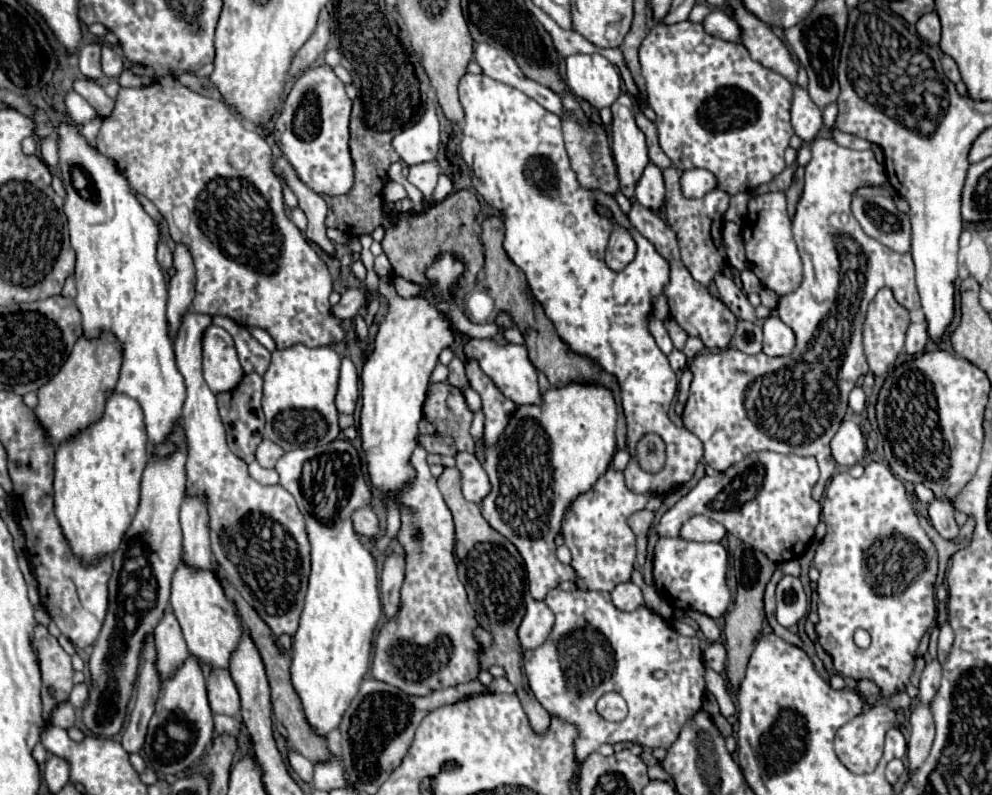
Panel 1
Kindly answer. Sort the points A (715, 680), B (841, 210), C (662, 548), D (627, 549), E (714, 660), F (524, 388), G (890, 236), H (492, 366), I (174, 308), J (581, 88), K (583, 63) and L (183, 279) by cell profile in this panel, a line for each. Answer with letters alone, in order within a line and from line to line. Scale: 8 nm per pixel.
A
B
C
D
E
F H
G
I L
J K

